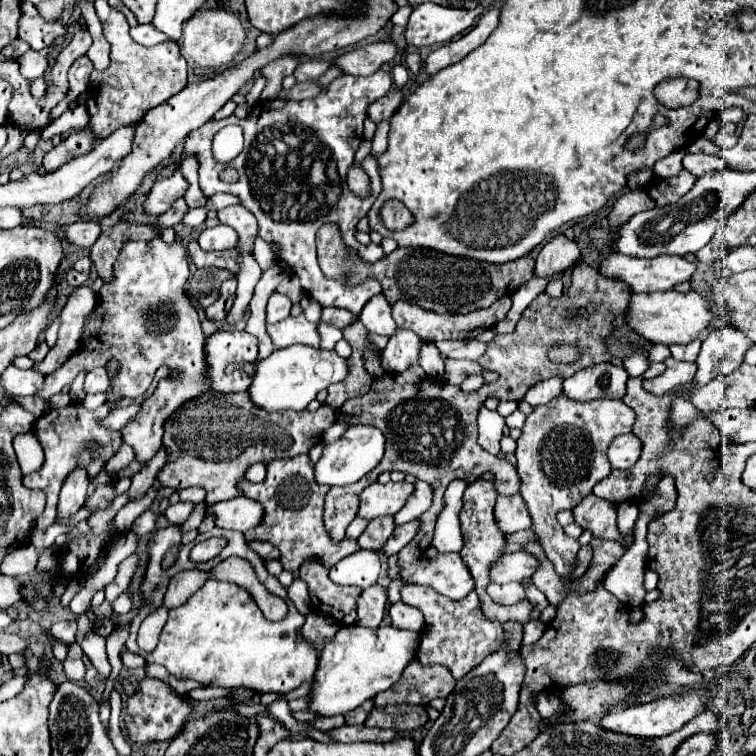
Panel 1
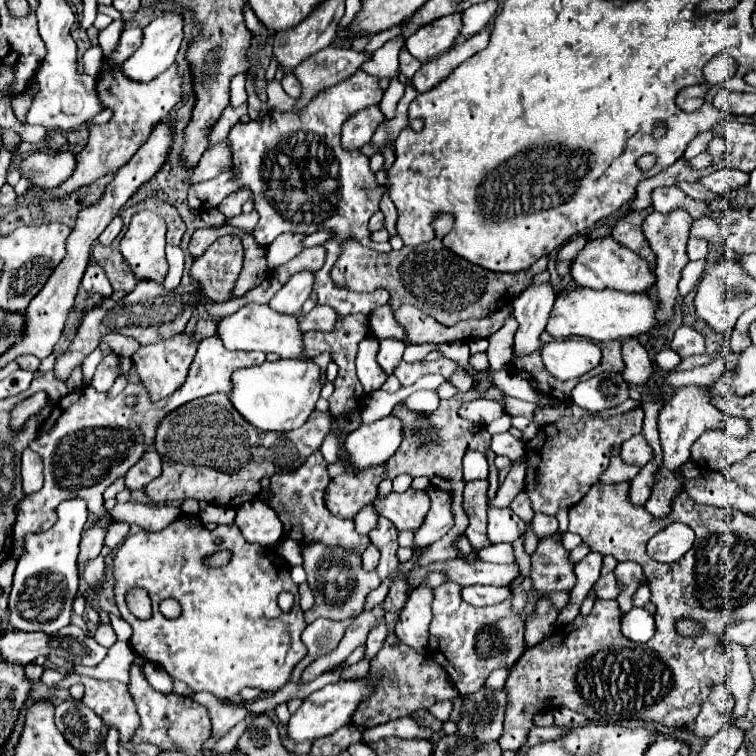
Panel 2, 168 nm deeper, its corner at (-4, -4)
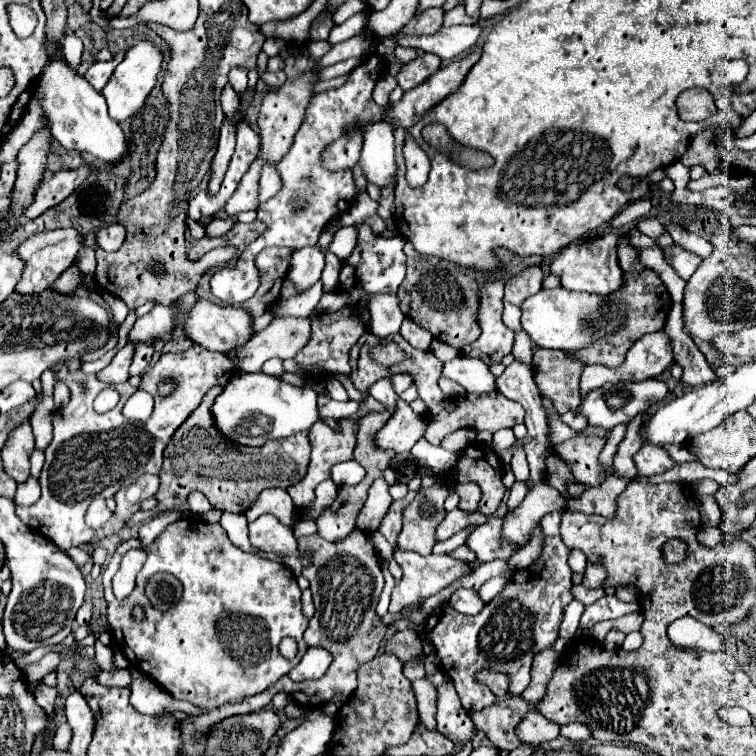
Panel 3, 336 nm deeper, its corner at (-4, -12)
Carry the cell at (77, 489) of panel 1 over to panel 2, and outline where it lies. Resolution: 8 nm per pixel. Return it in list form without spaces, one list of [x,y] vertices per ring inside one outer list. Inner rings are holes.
[[[65,500],[57,508],[57,514],[59,520],[51,530],[25,536],[23,544],[25,550],[17,560],[13,588],[9,594],[9,602],[11,600],[17,602],[15,608],[19,612],[19,622],[23,624],[23,628],[13,628],[13,630],[37,632],[39,628],[45,634],[53,634],[69,624],[71,606],[79,590],[77,554],[79,554],[79,538],[87,524],[85,500]]]

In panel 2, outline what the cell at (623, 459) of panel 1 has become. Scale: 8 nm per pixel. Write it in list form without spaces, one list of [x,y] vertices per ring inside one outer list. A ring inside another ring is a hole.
[[[635,434],[621,446],[621,458],[627,464],[645,466],[653,458],[653,448],[645,442],[645,438],[641,434]]]

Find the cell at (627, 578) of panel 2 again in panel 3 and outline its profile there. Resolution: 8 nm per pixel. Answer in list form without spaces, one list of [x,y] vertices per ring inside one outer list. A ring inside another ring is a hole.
[[[611,630],[611,632],[605,636],[603,646],[605,646],[607,650],[613,650],[613,648],[619,648],[619,646],[623,644],[623,640],[625,640],[625,634],[623,634],[623,632],[619,632],[619,630]]]

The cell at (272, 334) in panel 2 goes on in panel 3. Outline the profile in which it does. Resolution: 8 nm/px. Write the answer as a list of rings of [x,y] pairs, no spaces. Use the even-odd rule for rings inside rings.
[[[199,300],[193,308],[193,312],[189,314],[187,322],[185,322],[185,332],[187,336],[209,348],[215,352],[233,352],[233,348],[237,348],[237,344],[245,344],[245,340],[249,340],[255,330],[253,330],[253,316],[249,316],[249,312],[245,312],[245,308],[241,306],[217,306],[211,304],[207,300]]]

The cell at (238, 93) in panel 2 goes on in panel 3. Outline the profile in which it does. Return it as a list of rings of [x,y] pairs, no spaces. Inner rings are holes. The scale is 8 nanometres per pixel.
[[[243,68],[231,70],[229,72],[229,82],[231,82],[233,90],[241,96],[241,92],[245,92],[245,88],[247,88],[247,70],[243,70]]]

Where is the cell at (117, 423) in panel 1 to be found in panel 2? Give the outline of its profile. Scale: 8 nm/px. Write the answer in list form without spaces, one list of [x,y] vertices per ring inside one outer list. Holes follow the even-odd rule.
[[[213,394],[205,398],[197,398],[185,406],[181,406],[177,412],[171,412],[161,420],[157,428],[157,452],[163,460],[163,474],[147,484],[145,494],[153,502],[183,502],[187,498],[205,500],[209,504],[221,504],[239,508],[245,502],[251,502],[259,494],[259,482],[261,478],[271,478],[273,474],[281,472],[293,472],[299,468],[323,442],[323,438],[329,434],[331,426],[331,414],[327,412],[313,412],[309,420],[291,432],[259,432],[241,418],[241,414],[229,404],[229,398],[225,394]]]

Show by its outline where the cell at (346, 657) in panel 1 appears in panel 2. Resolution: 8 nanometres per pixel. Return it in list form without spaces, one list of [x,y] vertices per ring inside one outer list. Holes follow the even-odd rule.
[[[365,678],[365,680],[349,680],[349,682],[329,684],[317,692],[313,692],[311,696],[307,696],[303,700],[301,708],[289,718],[287,736],[299,744],[305,740],[317,740],[317,738],[323,738],[323,736],[337,732],[339,728],[349,724],[349,716],[353,716],[353,712],[357,710],[357,704],[361,704],[361,700],[371,690],[373,690],[373,686],[369,684],[369,678]]]

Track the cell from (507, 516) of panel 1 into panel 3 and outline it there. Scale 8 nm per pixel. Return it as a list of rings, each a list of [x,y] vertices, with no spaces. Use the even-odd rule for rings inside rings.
[[[491,516],[485,524],[477,526],[471,536],[467,538],[467,546],[477,554],[479,562],[491,562],[497,558],[511,558],[513,556],[513,548],[509,548],[509,544],[505,544],[505,540],[501,540],[501,524],[505,520],[503,518],[495,518]]]

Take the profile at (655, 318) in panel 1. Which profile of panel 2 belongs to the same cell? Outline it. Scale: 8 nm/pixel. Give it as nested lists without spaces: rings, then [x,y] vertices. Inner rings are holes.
[[[571,288],[571,290],[557,290],[555,304],[549,316],[547,332],[555,340],[567,340],[569,336],[591,338],[597,342],[607,340],[627,340],[635,336],[649,334],[655,326],[655,310],[657,298],[649,294],[629,294],[621,290],[591,290],[591,288]]]

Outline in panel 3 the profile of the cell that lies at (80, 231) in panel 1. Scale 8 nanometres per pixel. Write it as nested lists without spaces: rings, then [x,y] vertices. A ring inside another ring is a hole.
[[[121,224],[105,226],[105,228],[101,228],[97,233],[98,246],[107,252],[119,250],[123,240],[125,240],[125,228]]]

